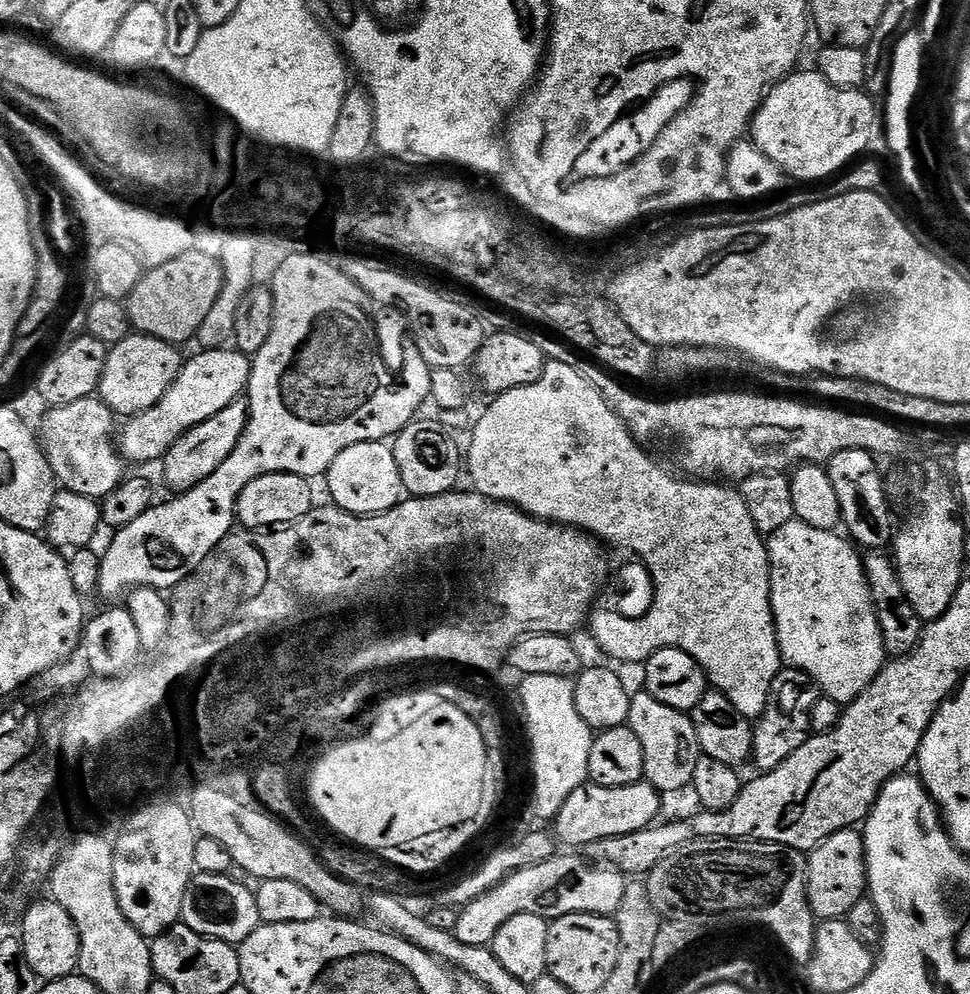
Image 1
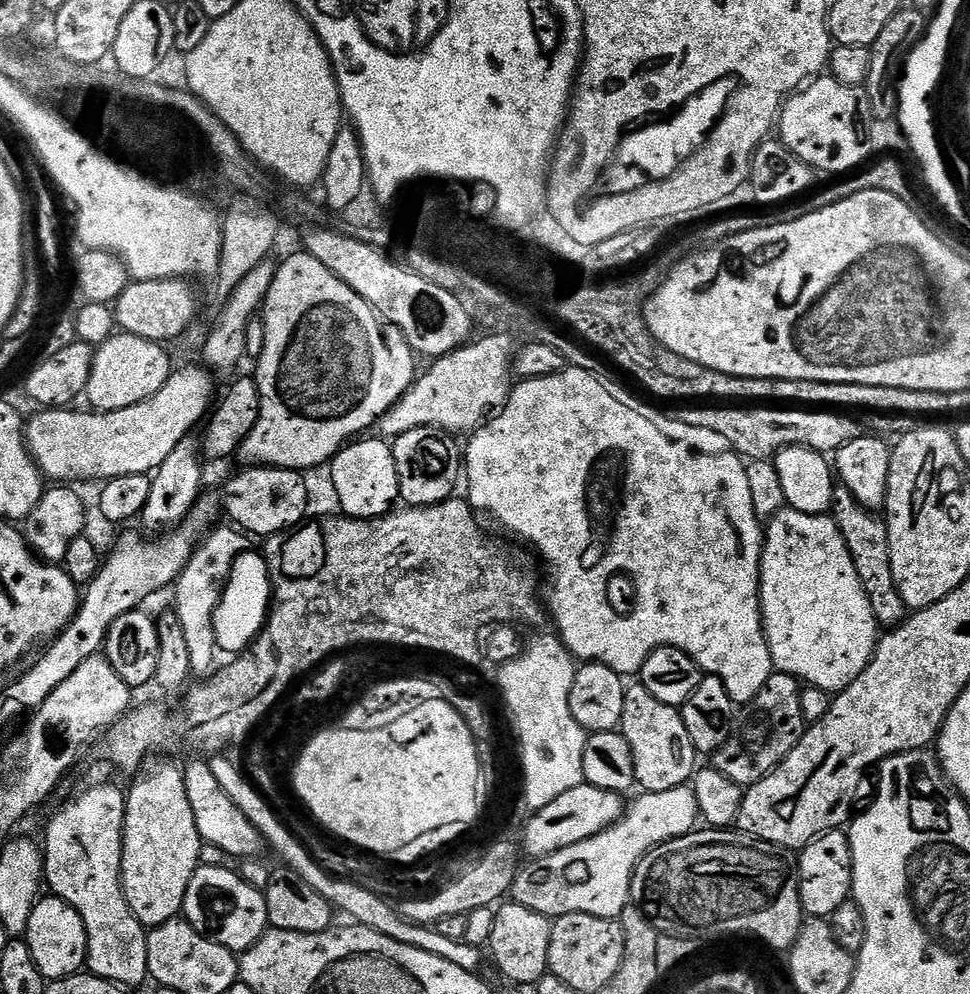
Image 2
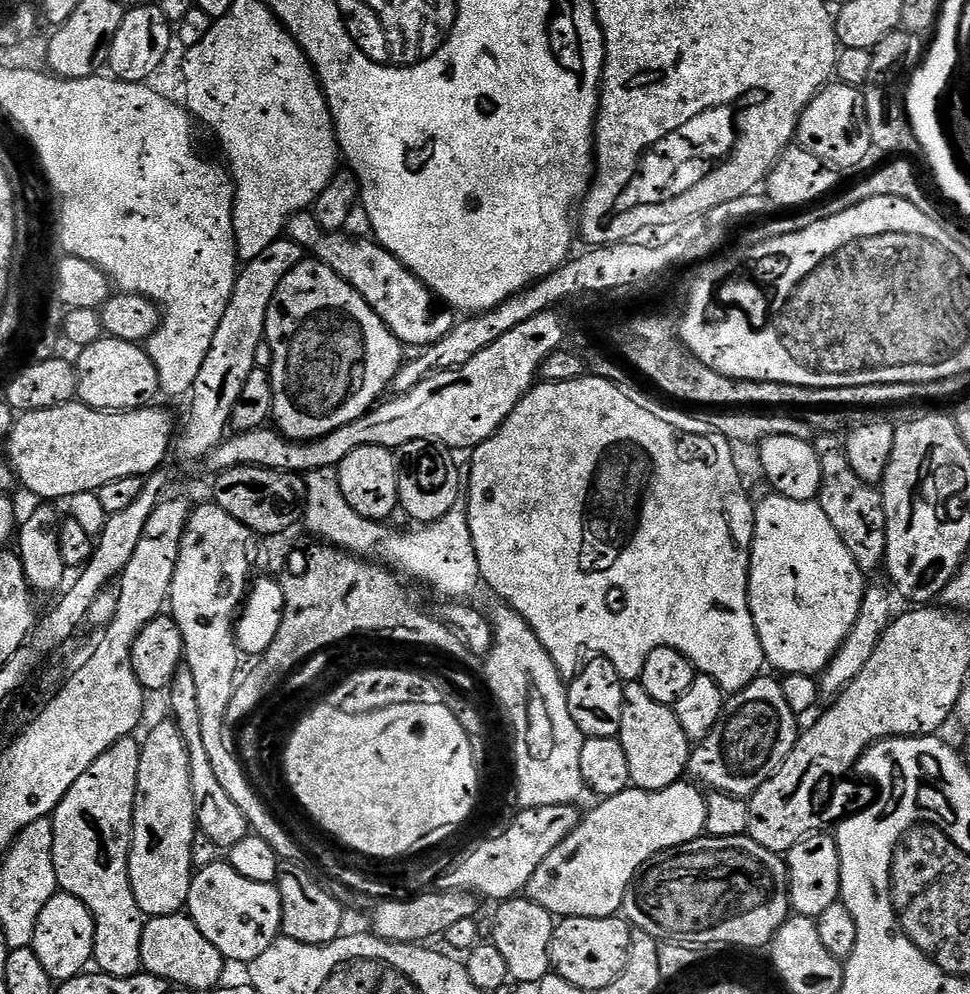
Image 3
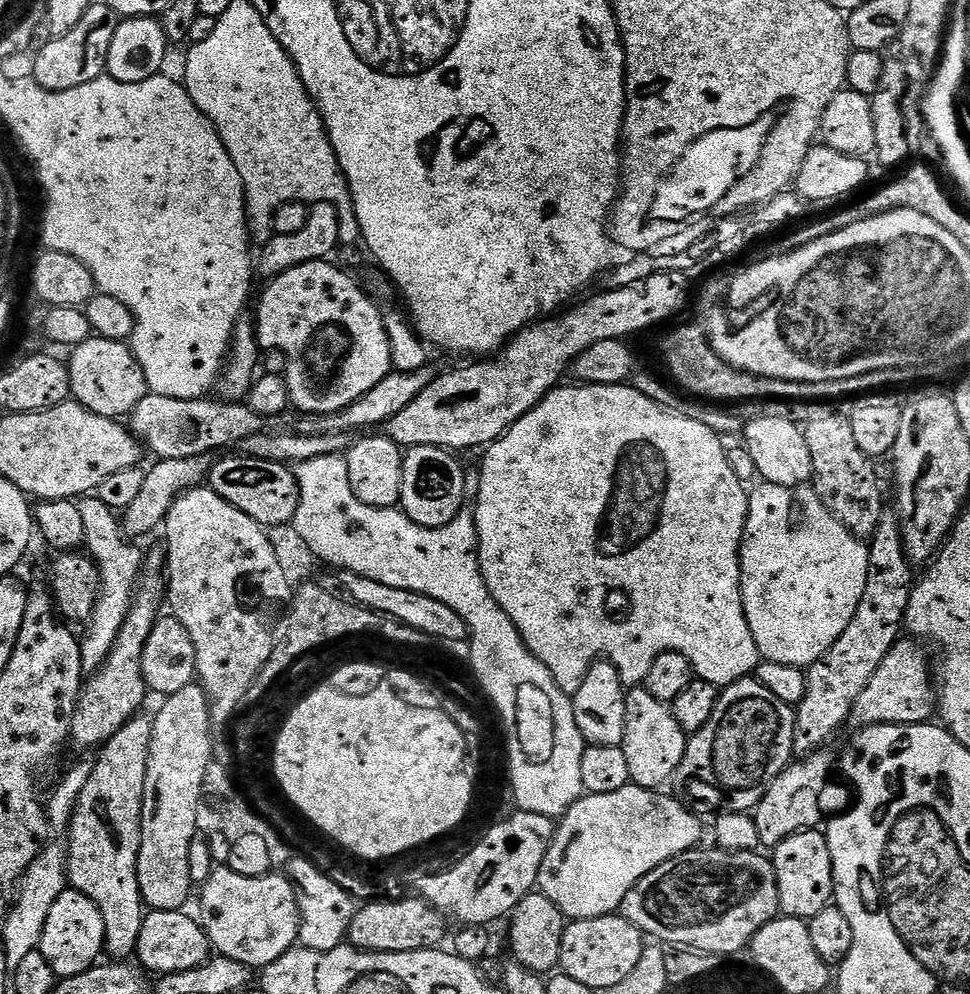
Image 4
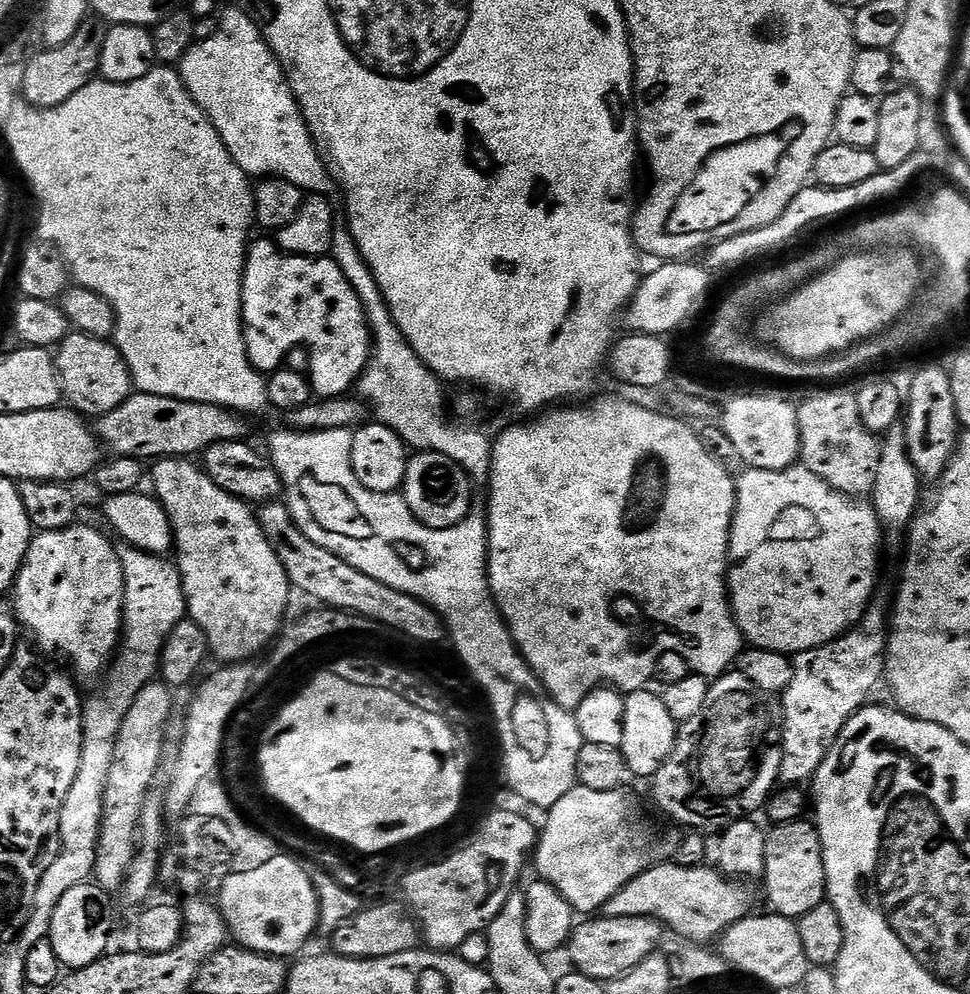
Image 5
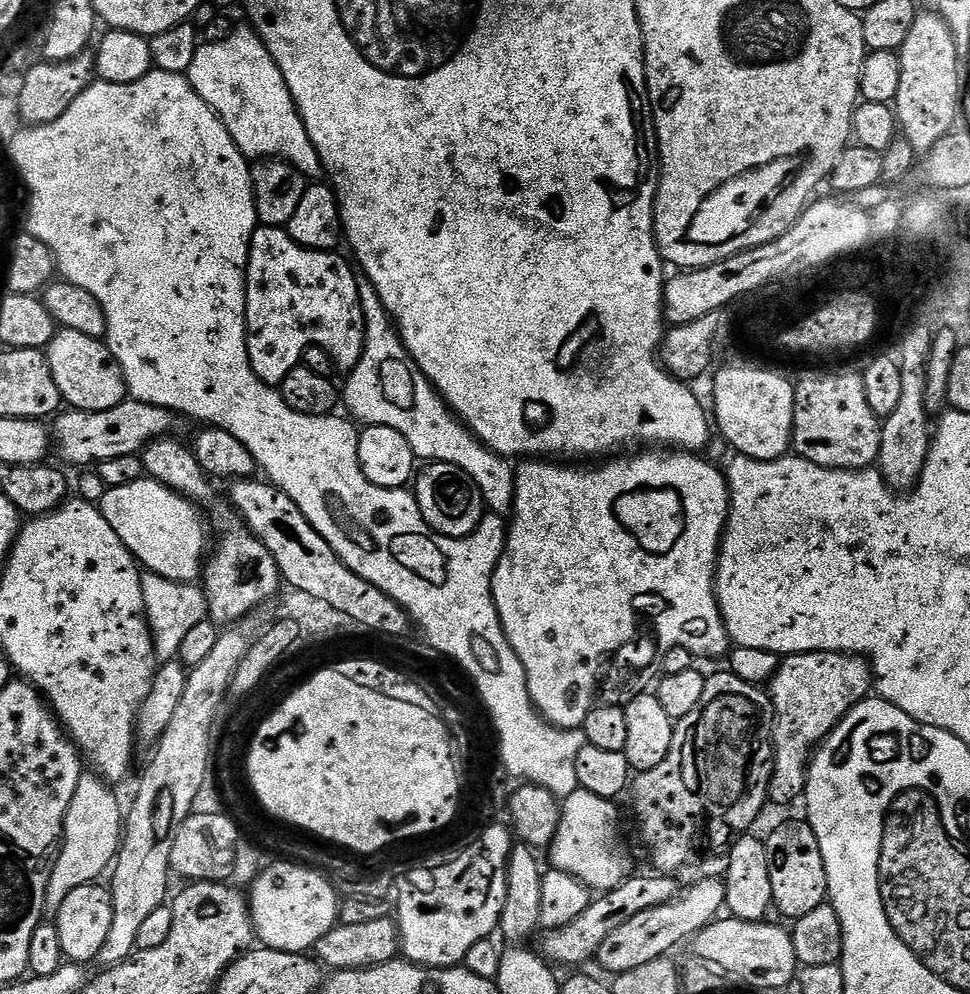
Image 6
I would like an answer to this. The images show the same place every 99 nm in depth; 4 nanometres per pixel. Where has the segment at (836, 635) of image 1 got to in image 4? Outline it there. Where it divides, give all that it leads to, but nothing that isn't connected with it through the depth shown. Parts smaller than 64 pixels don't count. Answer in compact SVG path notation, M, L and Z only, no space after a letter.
M767 482L757 483L757 488L751 489L748 497L748 521L744 527L744 540L740 543L740 593L742 594L742 606L746 610L746 622L750 626L750 634L754 634L754 642L758 646L761 657L770 662L784 663L786 666L798 667L807 670L811 664L818 662L826 654L826 650L830 650L830 646L842 634L842 630L846 630L846 626L850 626L850 622L854 618L854 610L858 610L858 602L862 602L862 590L866 590L866 582L864 581L864 570L866 567L866 548L861 537L854 535L850 530L846 530L846 526L842 526L842 522L838 522L838 518L834 518L830 514L830 510L826 510L826 506L822 506L822 502L818 498L818 494L810 486L801 486L798 488L787 488L786 486L778 486Z

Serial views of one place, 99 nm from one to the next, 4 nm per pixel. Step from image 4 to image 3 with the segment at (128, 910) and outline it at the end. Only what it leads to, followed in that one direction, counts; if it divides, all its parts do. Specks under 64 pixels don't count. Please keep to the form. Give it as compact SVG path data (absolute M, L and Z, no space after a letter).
M136 738L119 740L70 786L66 798L62 798L50 819L54 826L54 874L59 891L69 892L90 910L94 918L94 950L92 958L97 968L105 976L128 978L141 971L140 951L142 950L142 930L146 917L138 902L134 902L134 890L130 886L128 859L132 849L132 815L136 805L138 786L138 766L140 765L141 741Z

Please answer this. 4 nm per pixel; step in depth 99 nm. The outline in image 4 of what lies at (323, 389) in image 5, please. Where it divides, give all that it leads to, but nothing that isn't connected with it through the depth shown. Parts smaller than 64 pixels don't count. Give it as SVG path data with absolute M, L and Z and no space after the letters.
M305 262L271 277L265 284L268 285L260 296L260 305L256 308L256 316L254 315L256 338L260 341L261 349L277 348L280 351L300 352L298 348L302 348L306 336L310 336L310 332L326 320L346 324L354 336L354 352L344 366L346 382L340 384L338 380L322 402L316 392L304 390L304 370L300 364L292 364L288 399L297 413L329 416L340 412L350 406L350 402L362 398L366 390L374 390L374 386L378 386L378 382L382 382L382 378L393 371L392 351L381 309L376 309L375 302L342 269L335 268L332 262Z

